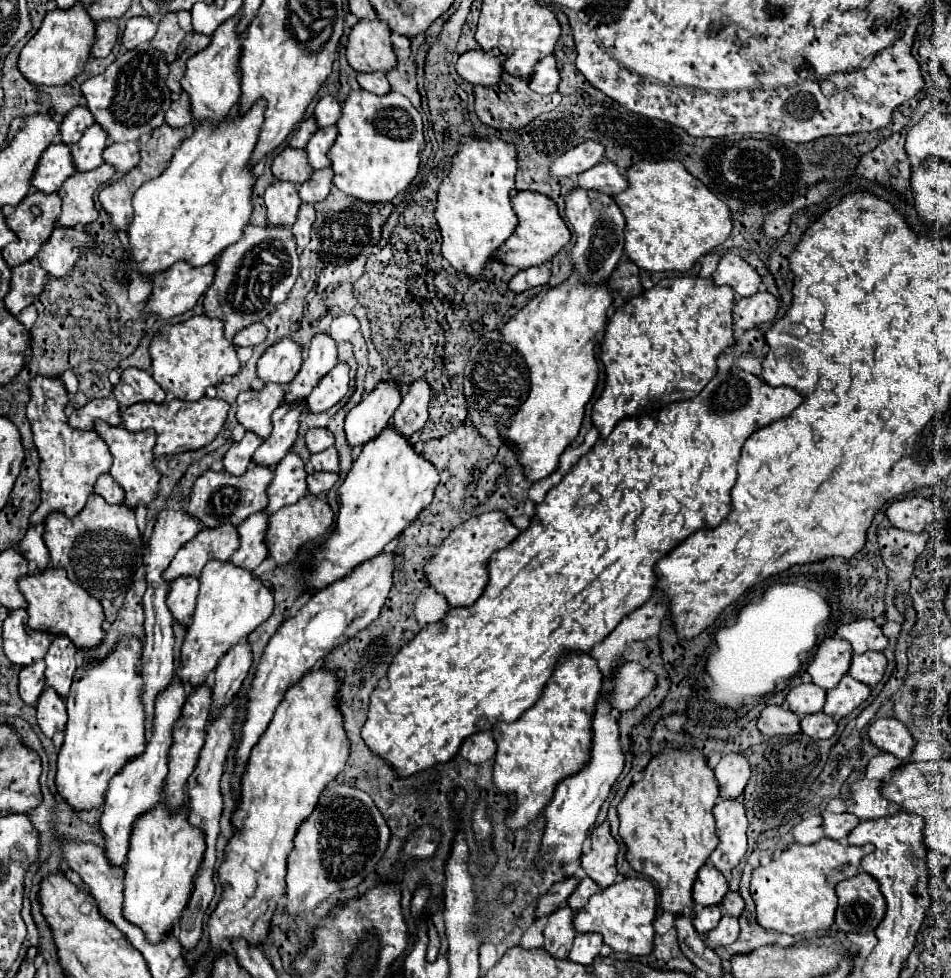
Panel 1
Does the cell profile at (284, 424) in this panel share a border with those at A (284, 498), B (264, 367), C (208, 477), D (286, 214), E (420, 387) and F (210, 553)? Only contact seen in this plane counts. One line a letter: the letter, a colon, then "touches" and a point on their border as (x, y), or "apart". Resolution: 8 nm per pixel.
A: touches (282, 459)
B: apart
C: touches (262, 466)
D: apart
E: apart
F: apart

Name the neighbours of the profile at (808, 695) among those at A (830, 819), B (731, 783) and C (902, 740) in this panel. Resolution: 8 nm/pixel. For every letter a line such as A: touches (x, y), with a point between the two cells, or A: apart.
A: apart
B: apart
C: apart

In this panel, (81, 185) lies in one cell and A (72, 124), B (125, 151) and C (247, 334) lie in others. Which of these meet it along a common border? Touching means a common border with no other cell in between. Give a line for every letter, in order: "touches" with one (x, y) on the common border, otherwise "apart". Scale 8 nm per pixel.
A: apart
B: touches (110, 165)
C: apart

